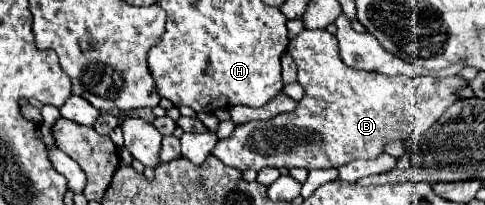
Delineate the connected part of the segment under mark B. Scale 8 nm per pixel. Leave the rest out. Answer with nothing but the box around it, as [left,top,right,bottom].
[212,30,468,170]

